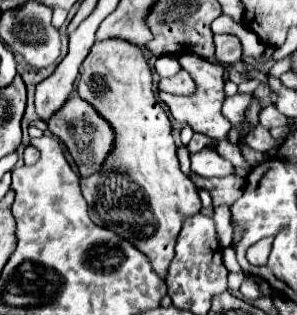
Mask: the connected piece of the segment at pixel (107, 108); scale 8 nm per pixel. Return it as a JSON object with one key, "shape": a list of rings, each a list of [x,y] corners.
{"shape":[[[121,39],[97,41],[83,61],[83,75],[77,91],[81,99],[89,101],[115,129],[115,149],[107,157],[105,165],[81,181],[83,197],[89,203],[89,215],[97,225],[115,231],[127,241],[133,241],[133,245],[149,257],[155,273],[165,279],[175,253],[177,233],[181,231],[185,217],[193,217],[197,211],[201,211],[201,199],[193,181],[179,167],[175,151],[177,147],[171,137],[171,123],[161,103],[153,95],[153,75],[143,49]]]}

